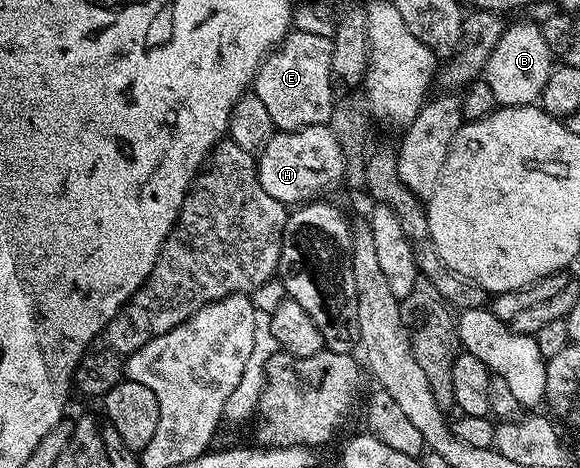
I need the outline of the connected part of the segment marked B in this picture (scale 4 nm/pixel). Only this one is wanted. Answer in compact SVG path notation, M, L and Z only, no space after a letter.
M522 19L519 25L507 24L500 43L490 52L484 79L492 87L492 95L499 106L533 105L541 98L550 78L552 51L544 43L541 24Z

